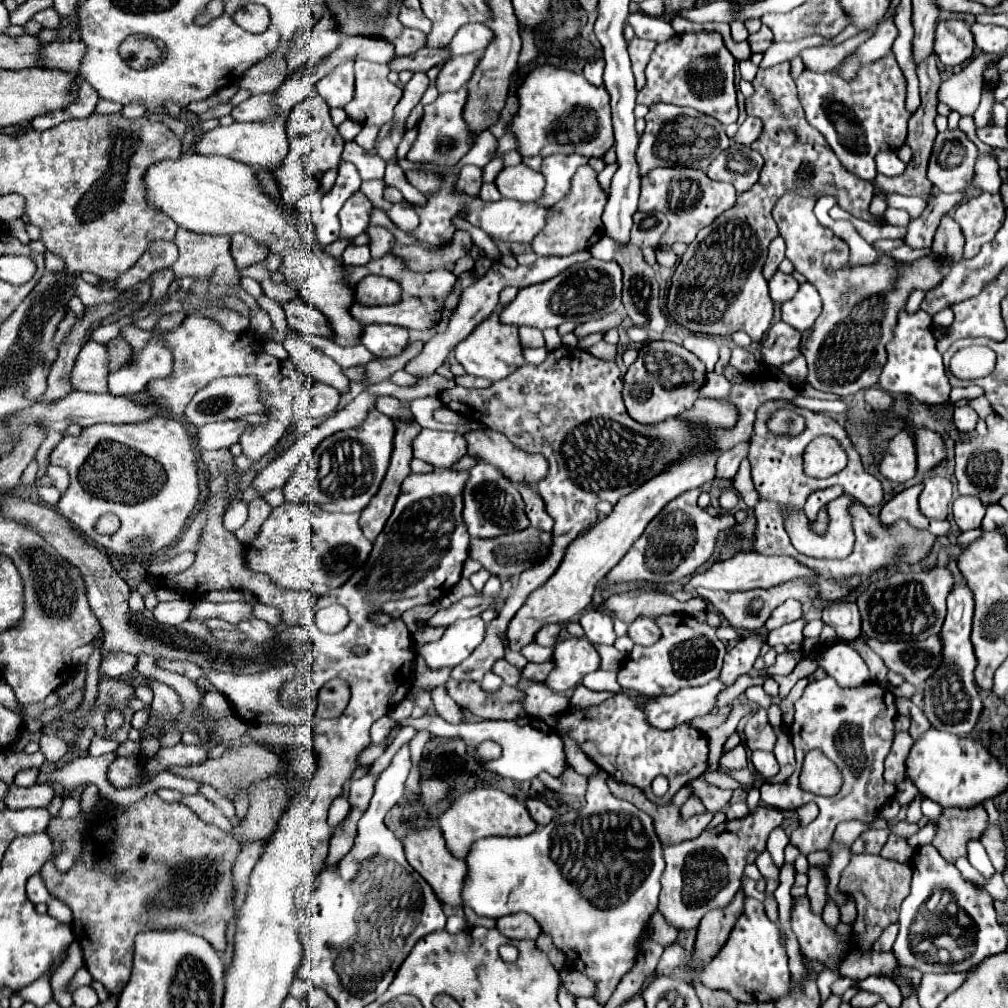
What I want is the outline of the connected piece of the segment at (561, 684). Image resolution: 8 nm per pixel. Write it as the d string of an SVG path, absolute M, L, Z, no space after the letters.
M570 638L558 642L554 648L556 670L548 676L546 686L556 692L566 692L580 684L580 680L600 668L600 656L586 638Z

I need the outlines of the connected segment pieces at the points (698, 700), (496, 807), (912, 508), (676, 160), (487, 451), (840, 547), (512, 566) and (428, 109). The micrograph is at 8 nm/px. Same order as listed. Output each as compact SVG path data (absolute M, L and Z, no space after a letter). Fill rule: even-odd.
M718 680L708 682L700 688L684 688L676 694L660 696L638 696L632 698L640 710L646 714L646 722L658 730L672 730L684 722L690 722L696 716L704 716L714 708L716 694L726 686Z
M474 788L466 790L460 796L456 796L450 804L448 810L444 810L436 818L444 840L446 848L456 854L456 858L464 858L468 852L468 846L476 838L486 838L486 836L526 836L530 834L536 824L532 822L528 810L524 810L524 804L518 802L514 796L508 796L502 790L494 788Z
M916 484L916 486L910 486L902 492L898 492L892 500L888 500L882 510L880 510L880 522L884 524L892 524L896 520L908 520L912 522L914 526L918 528L924 528L924 530L930 530L932 534L936 536L946 536L948 530L950 530L950 524L948 520L940 520L940 522L932 522L928 518L924 518L916 506L916 498L922 490L922 484Z
M652 104L646 114L646 130L640 136L640 146L636 152L636 160L640 164L640 174L652 170L652 166L684 166L706 170L710 162L728 148L728 136L724 126L714 118L698 114L692 108L680 108L674 104ZM710 126L710 142L700 142L700 136L706 136L706 128Z
M470 430L464 434L468 442L468 454L496 464L512 482L526 482L536 490L536 482L548 472L548 462L542 456L530 456L516 450L504 434L494 430Z
M842 494L840 498L832 500L826 504L828 508L828 514L830 514L830 526L828 526L828 532L824 536L816 536L814 532L810 532L808 528L808 518L804 518L804 512L790 512L788 514L788 520L786 520L786 530L792 538L792 544L798 552L806 554L806 556L812 556L812 558L828 558L828 560L842 560L842 558L848 558L852 554L852 548L854 548L854 532L852 532L852 516L848 512L852 504L852 498Z
M528 528L522 530L520 534L506 534L504 538L490 538L490 540L472 538L470 558L478 560L490 574L498 578L512 578L532 568L534 562L542 562L550 554L550 542L552 542L552 532L542 532L538 528Z
M460 88L458 92L444 92L440 94L432 104L424 106L424 118L420 120L418 124L418 138L416 142L412 144L410 152L406 154L408 160L414 160L414 162L436 162L436 164L456 164L468 150L470 150L470 132L462 120L462 110L464 110L464 104L466 104L466 88ZM440 138L450 138L454 142L454 146L448 150L448 152L440 152L438 146L440 146Z

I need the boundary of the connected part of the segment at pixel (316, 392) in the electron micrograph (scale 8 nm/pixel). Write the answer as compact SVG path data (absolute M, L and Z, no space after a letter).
M314 382L310 416L318 418L318 416L328 416L328 414L336 412L338 398L340 398L340 392L334 386L324 384L324 382Z

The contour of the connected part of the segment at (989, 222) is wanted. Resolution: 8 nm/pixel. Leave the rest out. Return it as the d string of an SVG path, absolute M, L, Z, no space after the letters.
M982 192L968 202L960 204L954 212L954 220L960 224L966 236L964 258L974 258L982 244L990 242L1006 218L1006 206L1000 194Z

